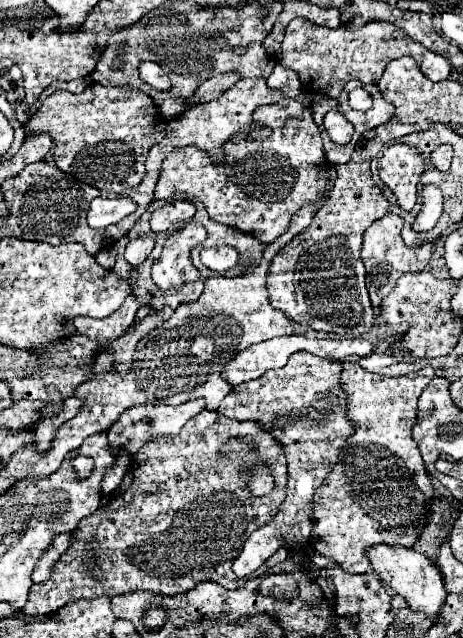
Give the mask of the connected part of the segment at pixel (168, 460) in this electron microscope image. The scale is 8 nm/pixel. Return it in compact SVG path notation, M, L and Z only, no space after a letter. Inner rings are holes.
M201 410L197 416L187 420L187 424L181 428L177 436L161 436L143 444L139 452L133 456L133 462L123 482L113 490L107 508L97 510L93 516L79 522L77 532L73 534L73 542L69 550L55 564L51 578L45 580L43 584L31 586L23 612L29 616L51 614L57 608L75 600L93 600L97 596L113 598L135 590L157 592L163 596L177 596L193 590L193 586L203 580L217 582L229 590L243 586L245 578L237 578L231 572L233 558L237 558L241 546L245 544L245 538L249 538L253 530L261 528L265 522L275 518L281 502L285 500L287 463L283 446L277 440L273 440L271 434L261 428L259 422L247 422L247 436L259 444L259 448L263 450L265 458L271 464L275 476L275 488L271 494L261 498L255 498L249 490L245 490L241 486L243 480L241 478L237 480L235 476L237 470L225 470L229 466L225 466L225 462L217 456L219 444L235 436L235 426L239 424L241 422L235 422L219 412ZM83 544L91 544L95 556L99 558L97 564L91 562L87 552L83 552Z

